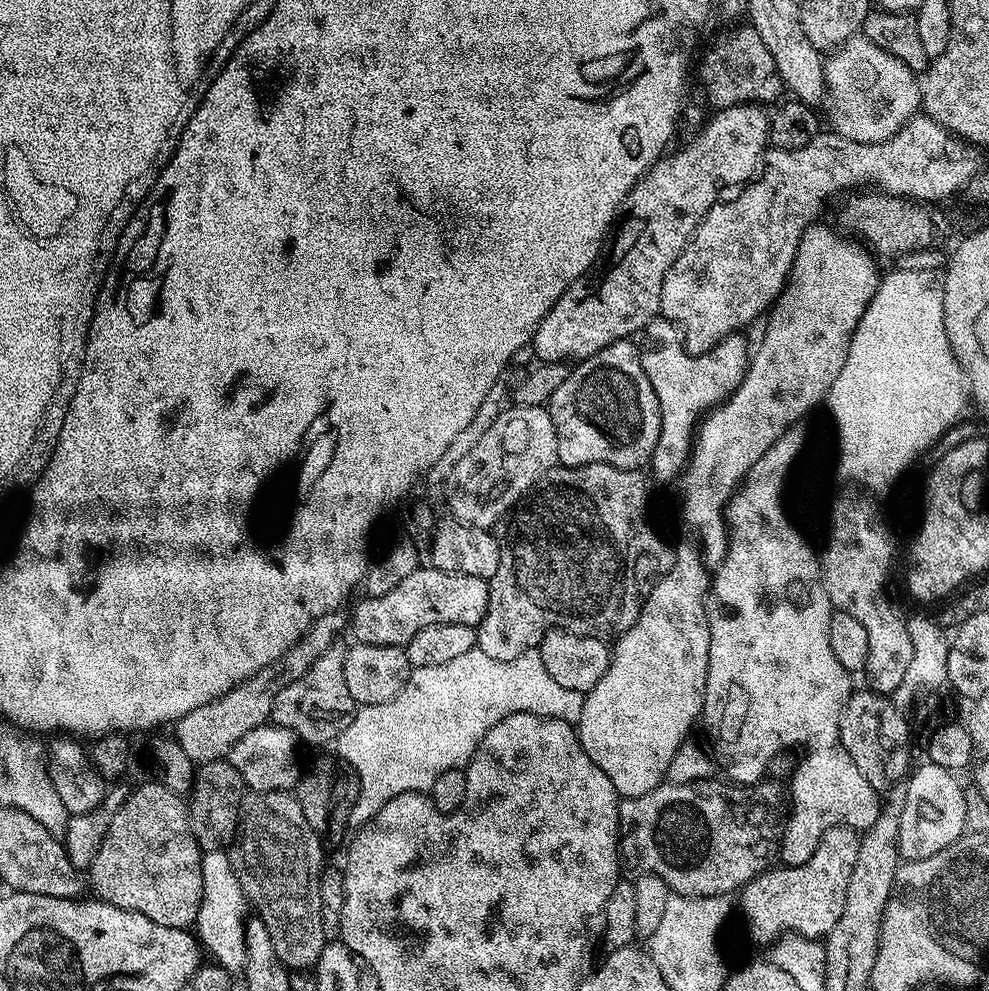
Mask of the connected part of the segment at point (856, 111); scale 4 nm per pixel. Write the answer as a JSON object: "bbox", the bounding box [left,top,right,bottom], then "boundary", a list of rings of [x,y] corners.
{"bbox":[824,34,922,144],"boundary":[[[857,34],[836,48],[824,62],[824,90],[828,108],[828,120],[831,131],[842,138],[850,138],[854,142],[870,142],[877,144],[888,140],[912,116],[922,108],[922,84],[917,73],[910,70],[904,62],[894,58],[882,46],[874,46],[863,34]]]}

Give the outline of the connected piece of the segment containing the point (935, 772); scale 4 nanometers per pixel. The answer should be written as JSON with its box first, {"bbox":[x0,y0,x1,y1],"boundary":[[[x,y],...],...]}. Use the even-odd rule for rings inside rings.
{"bbox":[896,762,968,861],"boundary":[[[929,762],[922,764],[916,773],[913,771],[907,777],[904,788],[904,805],[896,846],[905,861],[930,858],[931,855],[953,847],[963,837],[960,835],[966,832],[964,823],[968,799],[966,792],[960,789],[959,782],[955,780],[957,777],[942,766]]]}

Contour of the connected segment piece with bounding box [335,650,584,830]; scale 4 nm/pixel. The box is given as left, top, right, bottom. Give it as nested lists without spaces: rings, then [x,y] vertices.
[[[473,650],[450,662],[442,662],[442,666],[412,668],[408,673],[406,686],[394,699],[385,704],[357,707],[336,740],[335,755],[351,769],[358,785],[355,789],[356,801],[352,803],[352,811],[346,816],[347,823],[359,830],[372,821],[372,816],[378,814],[378,810],[382,810],[382,806],[390,802],[390,798],[407,792],[427,793],[434,786],[434,778],[438,778],[442,770],[467,765],[480,739],[495,724],[502,722],[502,718],[529,712],[535,716],[546,716],[550,720],[576,722],[582,714],[583,701],[583,692],[566,690],[566,686],[554,682],[554,678],[546,674],[546,666],[542,666],[542,658],[536,650],[526,650],[513,660],[489,658],[487,654]]]

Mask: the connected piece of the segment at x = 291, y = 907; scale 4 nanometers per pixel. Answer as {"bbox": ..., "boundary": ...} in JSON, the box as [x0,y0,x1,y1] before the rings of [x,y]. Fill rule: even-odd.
{"bbox":[230,792,326,970],"boundary":[[[258,792],[249,797],[241,803],[236,817],[236,837],[230,845],[232,875],[240,883],[247,903],[253,909],[256,907],[255,915],[266,924],[266,930],[270,930],[278,958],[289,970],[311,969],[326,943],[322,930],[322,902],[318,898],[318,882],[326,864],[325,845],[310,822],[306,822],[306,814],[302,814],[302,806],[295,795],[288,792]]]}

